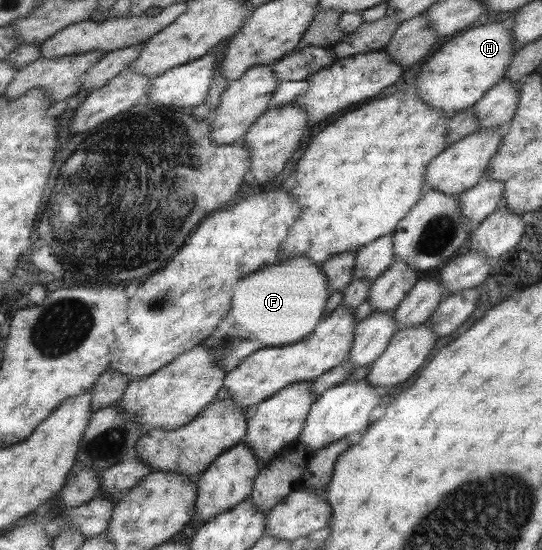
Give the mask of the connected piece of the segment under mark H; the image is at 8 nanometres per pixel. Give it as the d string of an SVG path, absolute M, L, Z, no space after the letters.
M487 22L483 25L475 26L466 31L461 36L447 41L428 62L423 66L421 73L415 80L415 94L433 108L439 108L443 112L449 112L451 115L465 111L479 102L486 92L504 79L507 68L510 67L511 59L517 48L513 40L513 32L503 26L503 22Z

